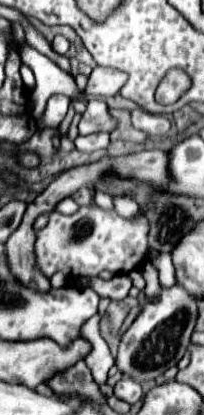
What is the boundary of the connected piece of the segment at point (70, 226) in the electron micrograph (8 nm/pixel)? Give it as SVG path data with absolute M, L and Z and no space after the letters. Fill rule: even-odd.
M82 206L76 214L64 216L60 212L50 214L50 222L46 228L36 232L36 266L50 278L54 272L64 272L72 276L98 276L102 270L120 274L120 272L130 272L142 264L148 256L148 228L146 228L146 218L140 216L136 220L124 220L116 214L116 210L102 210L102 208L92 208L92 206Z

